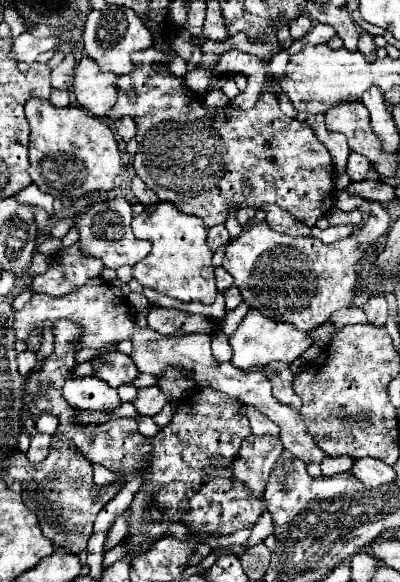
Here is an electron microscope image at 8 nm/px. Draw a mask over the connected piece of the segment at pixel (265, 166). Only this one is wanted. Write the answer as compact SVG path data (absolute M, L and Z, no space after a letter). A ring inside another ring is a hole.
M147 48L132 53L130 58L135 68L131 74L117 78L119 96L115 106L111 106L106 116L113 120L125 115L135 118L139 142L139 152L135 156L135 172L137 176L141 176L147 188L151 188L159 196L159 200L169 200L181 212L203 218L207 228L223 224L231 208L239 210L243 206L261 206L265 202L279 204L309 228L333 210L335 168L327 148L317 140L307 122L287 118L279 108L279 100L271 92L261 92L257 104L251 110L241 110L235 106L211 110L201 104L201 98L197 100L195 96L187 94L193 90L185 84L183 78L171 74L171 60L165 52L157 48ZM127 90L137 92L135 104L127 100Z

